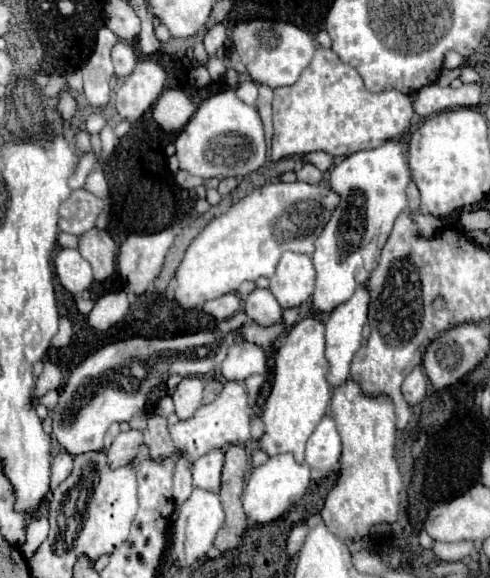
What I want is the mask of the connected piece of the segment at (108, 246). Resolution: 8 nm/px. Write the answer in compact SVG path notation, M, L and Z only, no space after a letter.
M92 228L92 232L84 232L78 240L78 250L90 262L94 280L102 282L114 274L118 246L114 246L114 240L108 236L108 232L98 228Z

